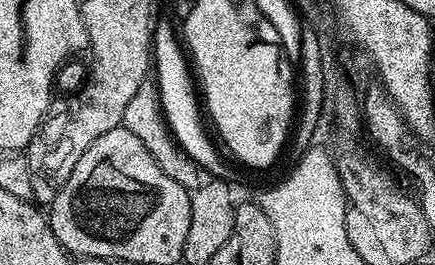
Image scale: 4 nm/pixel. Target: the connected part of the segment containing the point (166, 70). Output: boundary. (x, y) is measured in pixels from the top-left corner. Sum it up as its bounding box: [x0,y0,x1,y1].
[151,21,230,178]

